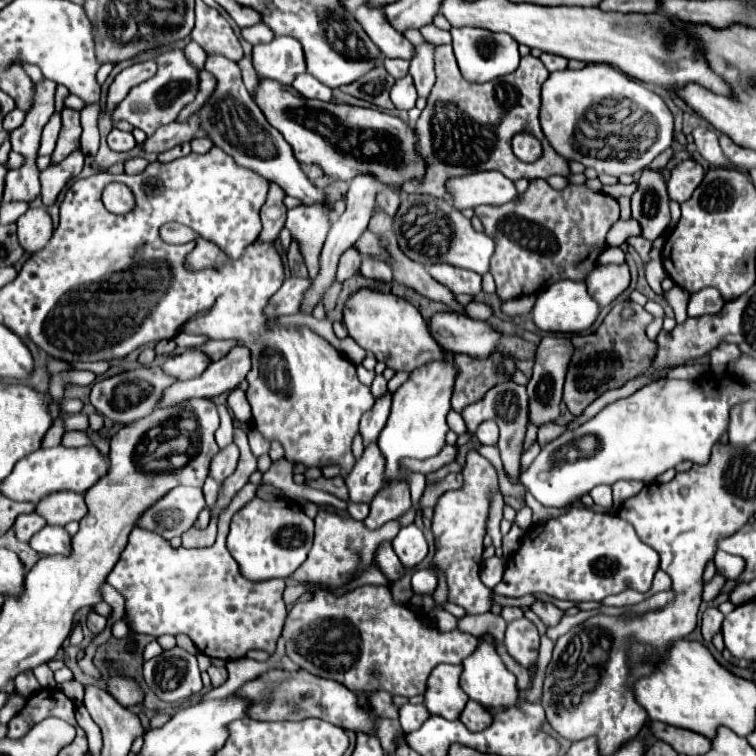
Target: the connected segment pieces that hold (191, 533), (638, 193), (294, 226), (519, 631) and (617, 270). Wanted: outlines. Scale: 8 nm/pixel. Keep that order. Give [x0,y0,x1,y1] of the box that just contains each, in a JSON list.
[[181,520,217,548],[631,170,669,240],[285,206,329,278],[505,618,539,668],[585,262,631,306]]

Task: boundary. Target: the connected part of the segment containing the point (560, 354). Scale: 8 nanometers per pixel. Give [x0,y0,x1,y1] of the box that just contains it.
[527,336,573,426]

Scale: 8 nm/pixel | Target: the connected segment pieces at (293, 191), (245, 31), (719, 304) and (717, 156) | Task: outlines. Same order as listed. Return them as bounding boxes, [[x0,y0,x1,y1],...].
[[195,54,325,204],[241,22,273,46],[687,288,725,318],[693,126,733,166]]

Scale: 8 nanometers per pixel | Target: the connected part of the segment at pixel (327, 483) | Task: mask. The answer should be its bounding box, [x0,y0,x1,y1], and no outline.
[309,476,349,502]

